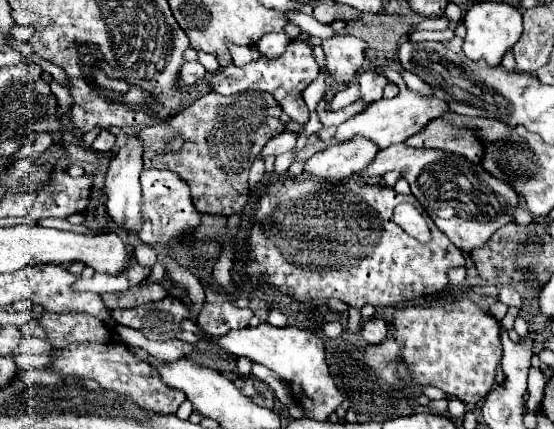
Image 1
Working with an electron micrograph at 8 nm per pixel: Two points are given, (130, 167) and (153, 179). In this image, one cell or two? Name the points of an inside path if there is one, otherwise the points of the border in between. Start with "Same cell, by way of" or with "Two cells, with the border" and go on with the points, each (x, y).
Two cells, with the border (137, 233), (143, 226), (143, 215), (141, 215), (142, 189), (139, 181), (139, 177), (143, 169)

